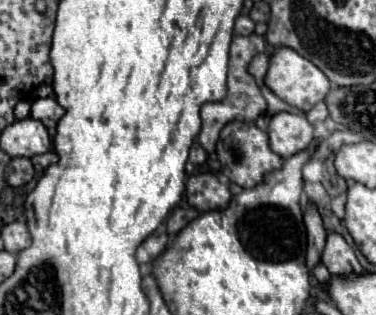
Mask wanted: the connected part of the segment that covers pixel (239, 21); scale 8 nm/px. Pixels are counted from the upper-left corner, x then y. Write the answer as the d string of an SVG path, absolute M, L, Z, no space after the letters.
M238 16L236 18L236 24L234 24L234 30L236 34L252 34L254 32L254 22L248 18L248 16Z

